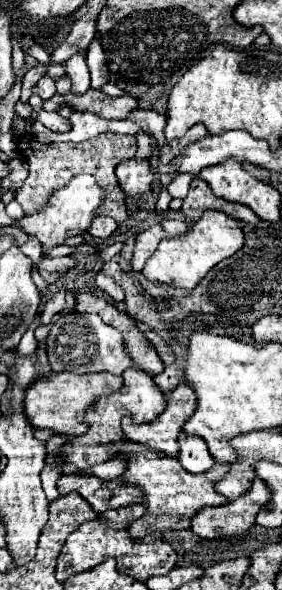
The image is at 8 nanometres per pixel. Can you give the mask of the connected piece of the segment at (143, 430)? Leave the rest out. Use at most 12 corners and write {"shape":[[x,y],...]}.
{"shape":[[181,383],[151,423],[123,417],[125,439],[175,457],[195,393]]}

